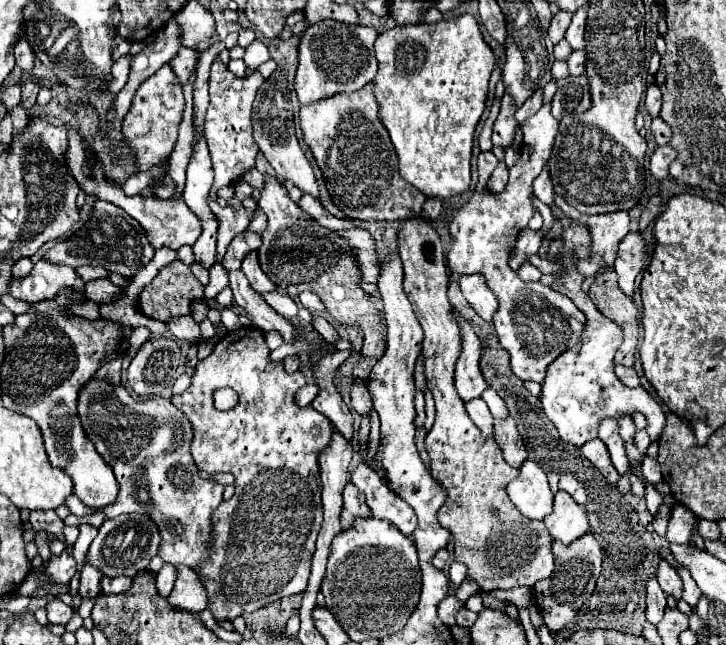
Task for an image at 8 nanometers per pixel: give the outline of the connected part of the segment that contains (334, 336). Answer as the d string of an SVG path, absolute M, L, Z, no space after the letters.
M314 316L311 325L327 342L334 344L340 338L334 328L324 318Z

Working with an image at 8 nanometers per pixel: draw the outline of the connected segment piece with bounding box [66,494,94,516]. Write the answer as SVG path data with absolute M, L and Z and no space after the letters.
M70 494L68 498L66 498L66 506L70 508L70 512L72 514L76 514L76 516L88 516L88 514L92 514L94 510L90 510L90 508L86 508L74 494Z

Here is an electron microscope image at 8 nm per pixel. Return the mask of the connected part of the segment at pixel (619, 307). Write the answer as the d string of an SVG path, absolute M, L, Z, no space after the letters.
M614 270L602 272L590 286L588 296L596 308L622 328L622 344L614 356L614 364L632 366L638 346L638 308L630 296L618 288L618 276Z

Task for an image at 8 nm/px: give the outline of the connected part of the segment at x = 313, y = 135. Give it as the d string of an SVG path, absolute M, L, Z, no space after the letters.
M372 82L356 92L334 94L302 106L300 126L304 142L310 146L320 170L324 172L328 192L348 218L402 220L422 216L426 196L400 178L394 144L378 118Z

